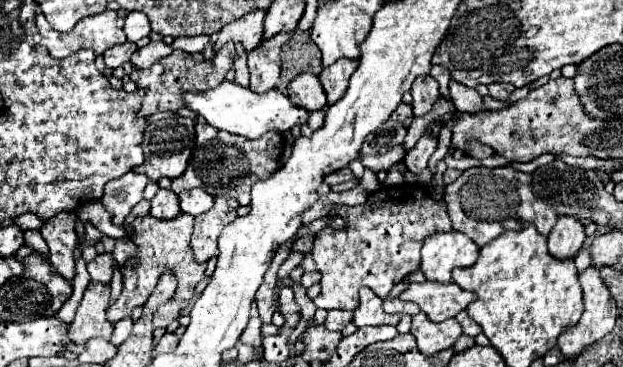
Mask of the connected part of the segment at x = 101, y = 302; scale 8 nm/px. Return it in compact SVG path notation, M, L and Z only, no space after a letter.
M98 281L88 283L70 325L70 337L74 343L83 345L88 339L94 339L94 337L110 339L114 325L106 319L109 299L110 285L98 283Z

